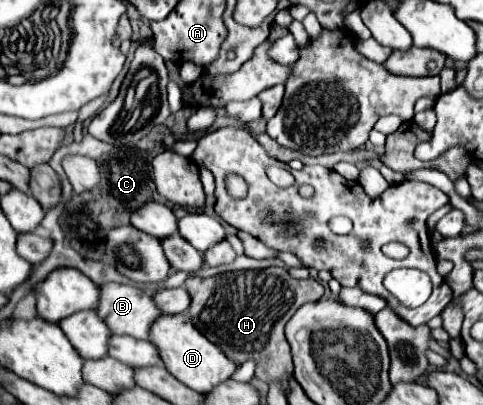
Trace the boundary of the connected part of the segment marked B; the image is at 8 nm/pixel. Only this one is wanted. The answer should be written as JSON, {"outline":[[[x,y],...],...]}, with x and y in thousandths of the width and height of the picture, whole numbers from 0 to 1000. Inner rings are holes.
{"outline":[[[217,701],[209,706],[201,780],[242,825],[308,840],[308,810],[317,805],[317,790],[333,780],[333,765],[313,731],[280,706]]]}

